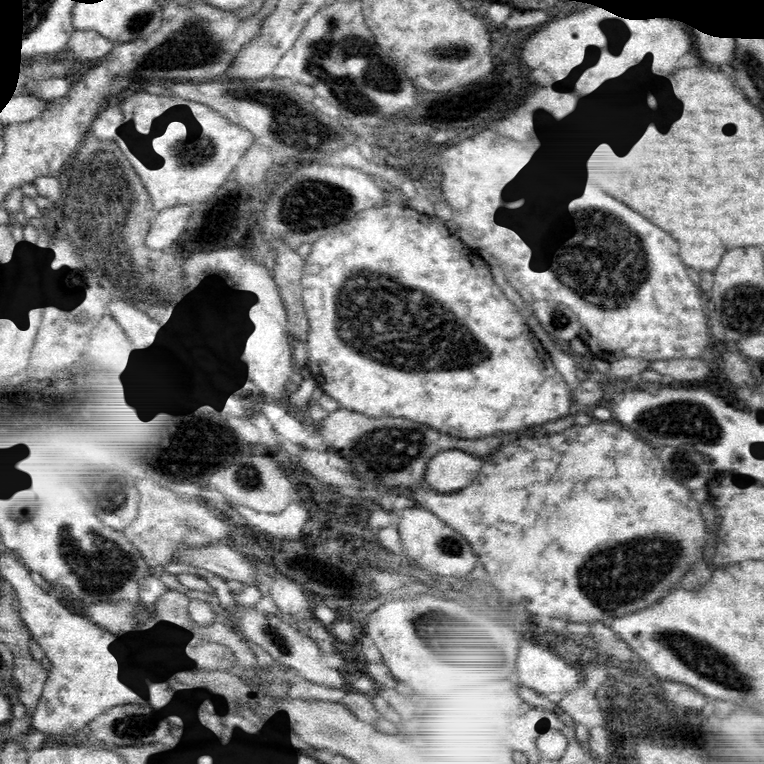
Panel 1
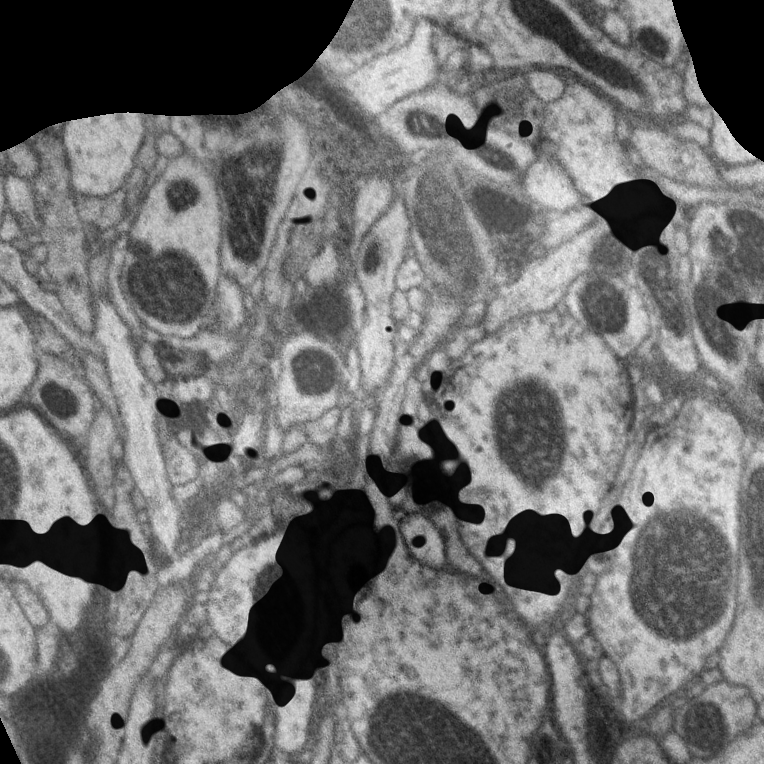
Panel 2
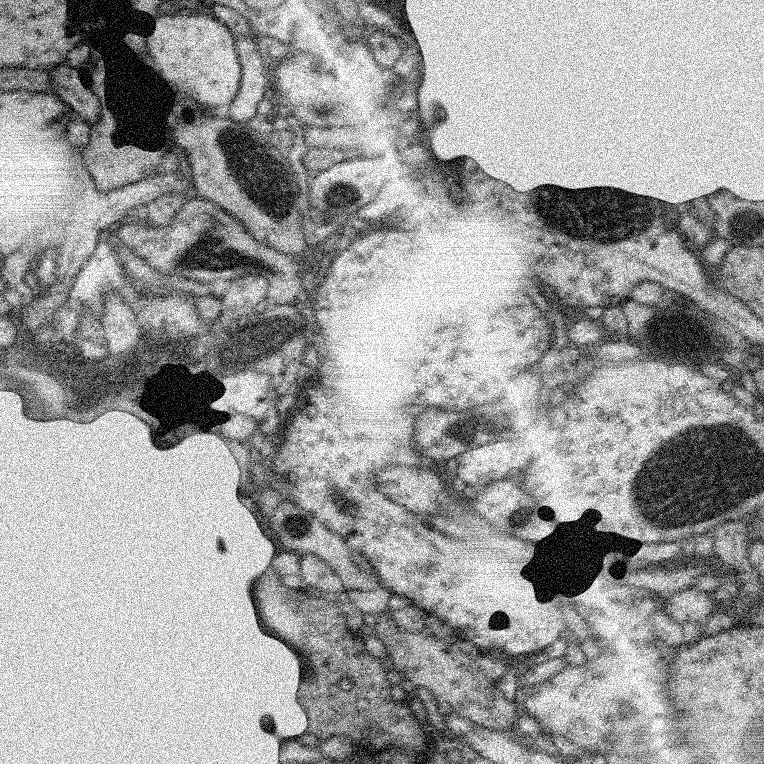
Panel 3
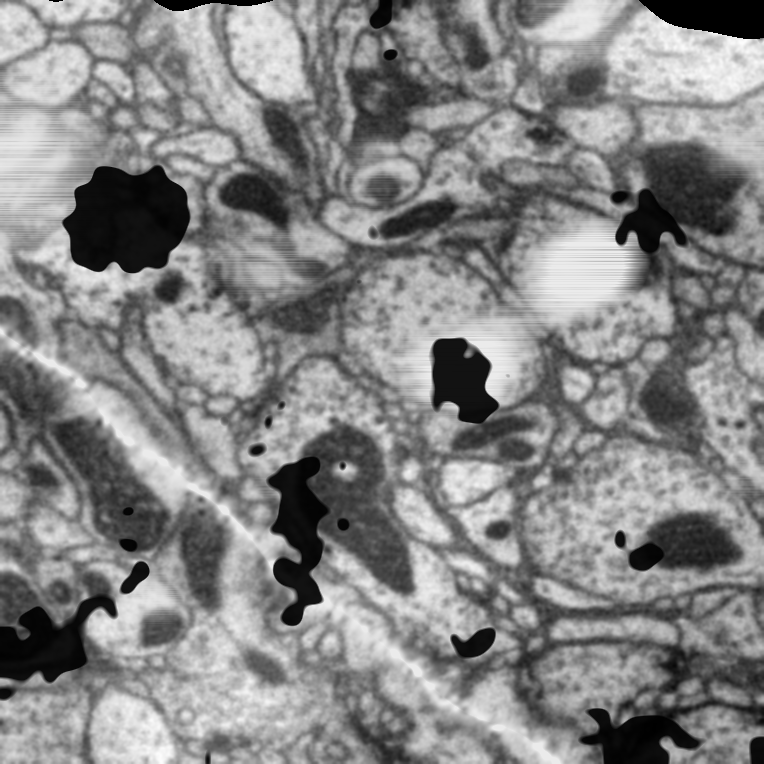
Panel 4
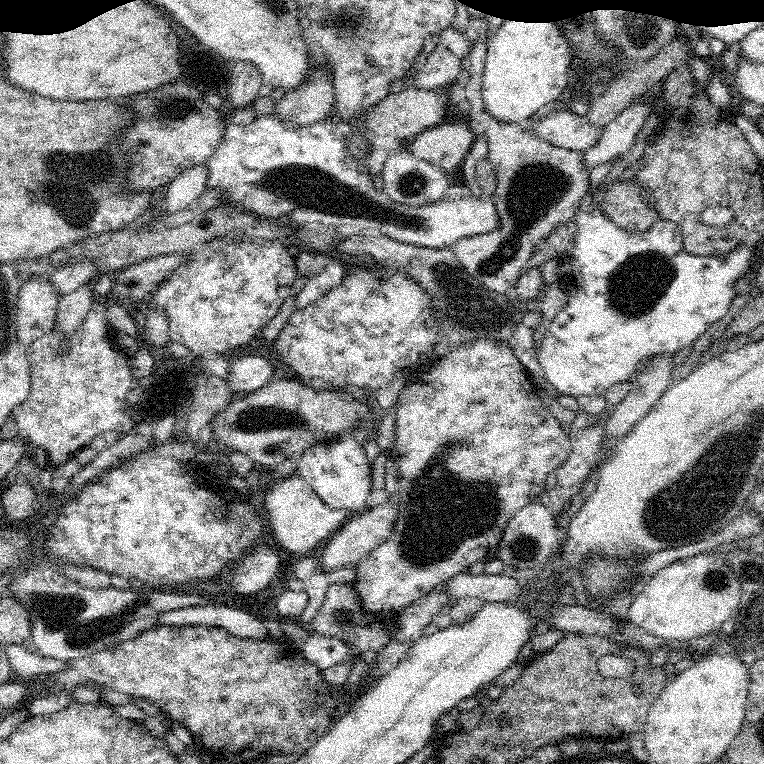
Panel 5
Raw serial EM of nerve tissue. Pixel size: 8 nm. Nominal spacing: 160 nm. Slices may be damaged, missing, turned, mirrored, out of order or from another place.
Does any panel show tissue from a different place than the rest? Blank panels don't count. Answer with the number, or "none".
none

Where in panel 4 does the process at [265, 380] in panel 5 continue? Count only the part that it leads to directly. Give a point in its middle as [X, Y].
[576, 384]

